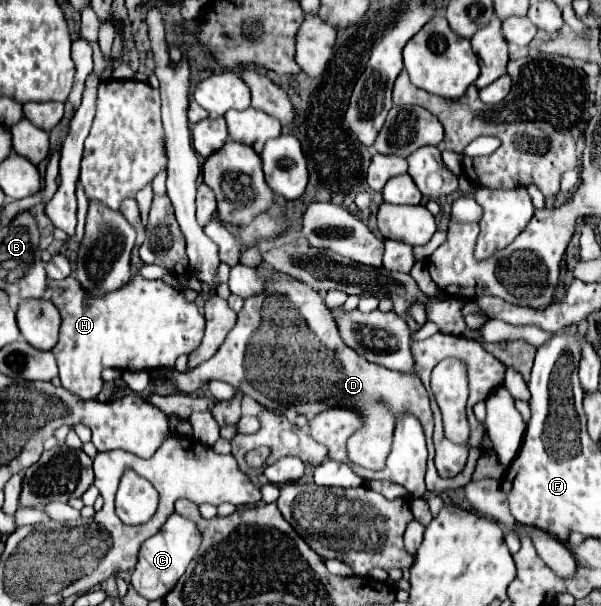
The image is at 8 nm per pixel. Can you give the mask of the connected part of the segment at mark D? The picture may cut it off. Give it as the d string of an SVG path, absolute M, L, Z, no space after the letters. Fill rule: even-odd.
M279 273L279 277L275 277L275 281L267 285L263 295L245 299L237 325L209 361L201 363L191 373L173 371L167 375L167 379L185 393L197 391L203 383L213 379L225 381L229 385L235 385L237 389L241 389L241 393L253 397L267 409L287 411L289 407L293 407L307 419L331 407L355 409L355 413L363 417L363 427L347 439L347 455L353 463L373 471L383 469L385 459L391 451L395 417L399 413L411 413L421 421L427 437L429 461L425 484L427 491L433 493L465 487L471 481L475 463L482 454L480 449L471 447L465 469L453 479L441 479L433 465L435 451L431 441L431 409L421 379L411 373L395 373L359 357L341 341L337 325L331 319L319 291L283 273ZM271 295L287 295L289 301L267 301Z

